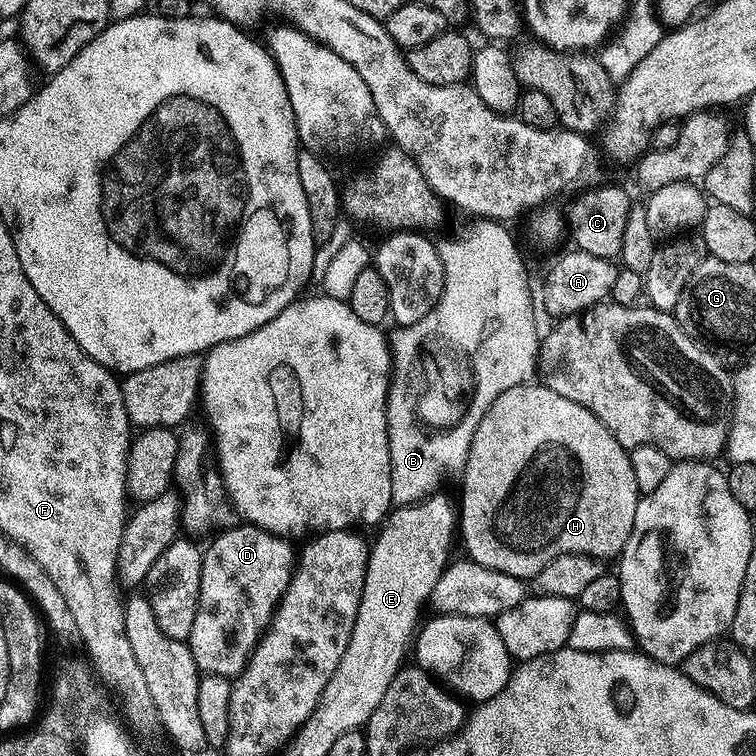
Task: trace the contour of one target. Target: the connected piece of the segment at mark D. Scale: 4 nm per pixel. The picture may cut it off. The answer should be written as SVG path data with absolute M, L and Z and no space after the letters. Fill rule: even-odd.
M240 522L237 528L226 528L211 541L213 544L208 549L203 549L204 561L200 575L198 606L194 614L194 626L186 643L201 673L209 672L235 678L248 665L252 651L260 643L264 629L276 613L276 607L280 605L280 599L284 597L288 583L292 581L294 548L292 552L291 546L288 545L291 543L285 537L275 536L273 532L256 528L247 522Z

